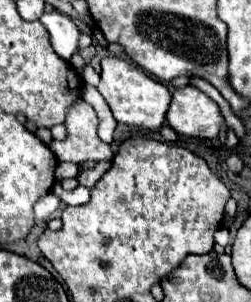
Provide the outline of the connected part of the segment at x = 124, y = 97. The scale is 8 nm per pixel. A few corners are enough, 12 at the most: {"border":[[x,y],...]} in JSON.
{"border":[[101,60],[117,122],[157,130],[171,92],[133,62]]}

